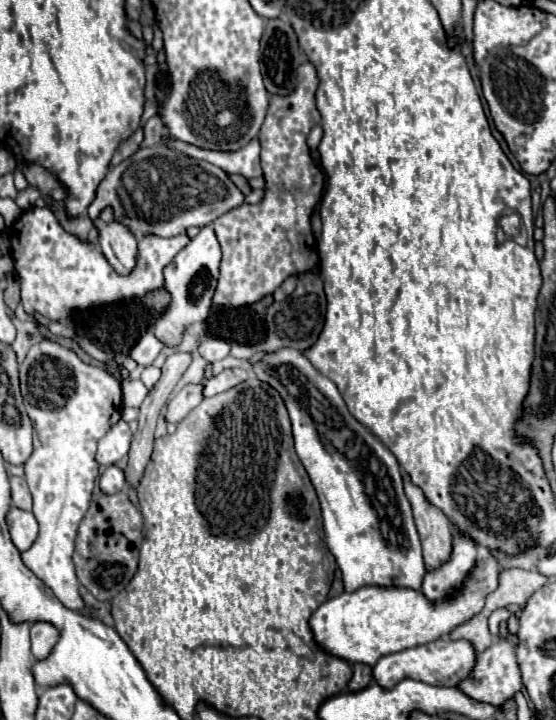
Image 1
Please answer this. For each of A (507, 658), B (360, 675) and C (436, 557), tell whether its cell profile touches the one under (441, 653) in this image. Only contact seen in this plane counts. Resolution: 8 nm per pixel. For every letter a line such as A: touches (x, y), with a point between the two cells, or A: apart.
A: touches (469, 671)
B: touches (371, 675)
C: apart

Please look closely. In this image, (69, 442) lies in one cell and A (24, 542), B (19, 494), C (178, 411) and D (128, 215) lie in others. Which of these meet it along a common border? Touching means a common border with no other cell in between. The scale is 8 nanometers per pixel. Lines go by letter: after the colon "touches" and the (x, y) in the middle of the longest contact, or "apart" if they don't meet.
A: touches (37, 531)
B: touches (30, 492)
C: apart
D: apart

